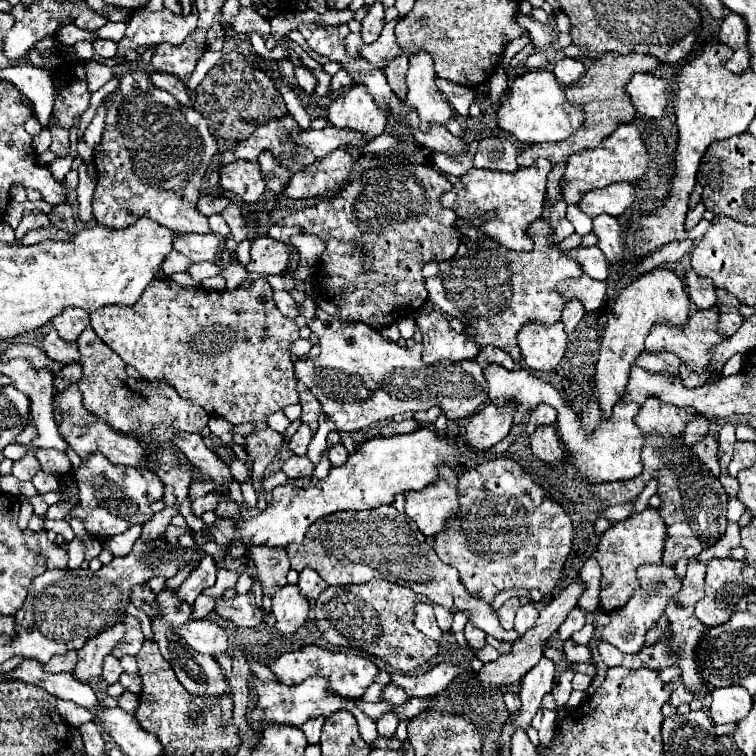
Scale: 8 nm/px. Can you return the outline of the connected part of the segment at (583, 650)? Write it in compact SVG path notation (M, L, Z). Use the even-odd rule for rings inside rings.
M571 639L565 641L563 653L567 655L569 661L583 661L583 663L589 663L589 661L591 661L591 651L589 651L589 647L587 647L587 645L577 645L577 643L573 643Z

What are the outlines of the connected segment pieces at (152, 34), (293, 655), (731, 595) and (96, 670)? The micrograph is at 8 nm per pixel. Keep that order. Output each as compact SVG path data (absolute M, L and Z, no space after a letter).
M139 9L135 11L133 19L127 25L125 37L119 43L119 53L117 61L125 61L125 53L129 49L139 49L139 47L151 47L151 45L161 45L161 43L171 43L179 45L193 29L197 27L197 15L175 15L169 9L161 11L149 11L149 9Z
M307 645L301 647L297 651L287 651L275 659L269 661L269 669L271 673L277 677L279 683L283 685L299 685L309 677L325 677L327 689L333 695L339 697L361 697L365 693L365 689L375 681L375 675L379 673L379 669L375 669L375 663L371 663L369 659L361 657L361 655L353 655L353 653L333 653L333 651L325 651L317 645Z
M735 559L707 561L705 597L695 605L695 617L707 625L717 627L729 621L749 589L741 577L743 563Z
M115 623L111 629L107 629L107 633L99 633L99 637L93 637L91 641L87 641L87 645L83 645L77 655L77 669L73 671L75 677L83 683L89 683L91 687L97 685L97 677L101 675L101 663L103 657L109 655L113 651L113 647L123 641L125 637L125 625L123 623Z

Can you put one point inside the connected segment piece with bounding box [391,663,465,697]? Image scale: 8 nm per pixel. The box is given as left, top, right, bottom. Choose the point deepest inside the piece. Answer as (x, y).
(434, 681)

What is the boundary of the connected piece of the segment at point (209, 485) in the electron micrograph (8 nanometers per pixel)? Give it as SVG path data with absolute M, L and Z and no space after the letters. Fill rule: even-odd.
M193 479L189 489L188 499L194 501L195 499L212 492L214 489L217 490L217 485L207 479L207 481L199 481L199 479Z

